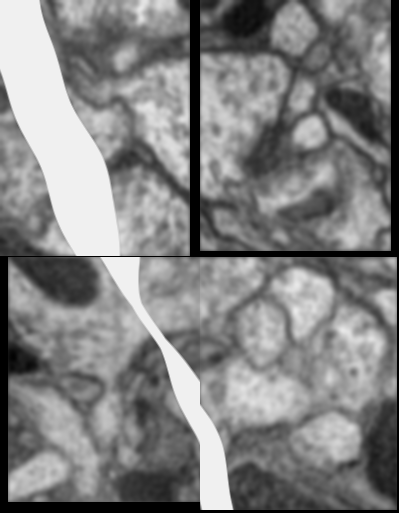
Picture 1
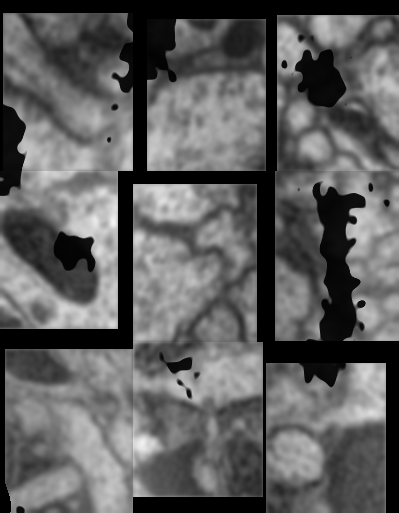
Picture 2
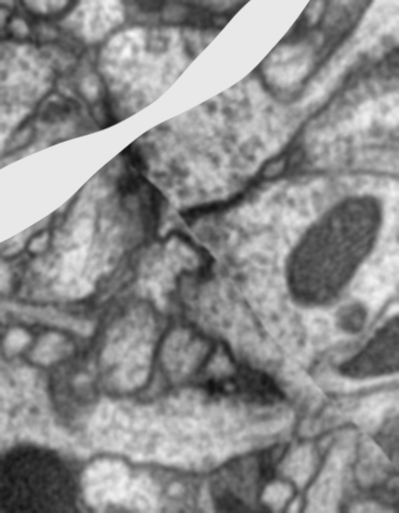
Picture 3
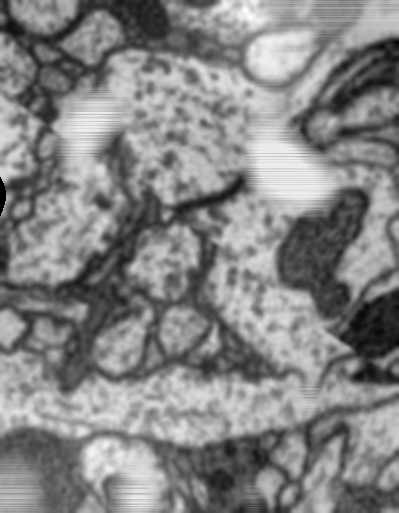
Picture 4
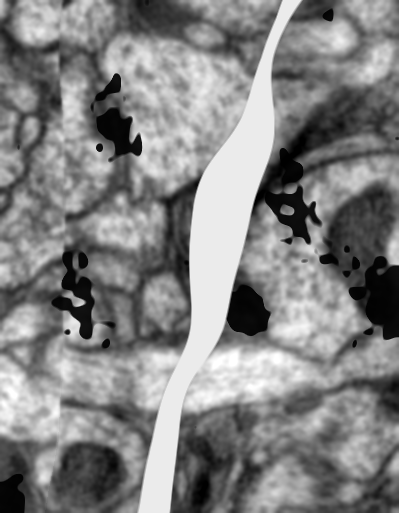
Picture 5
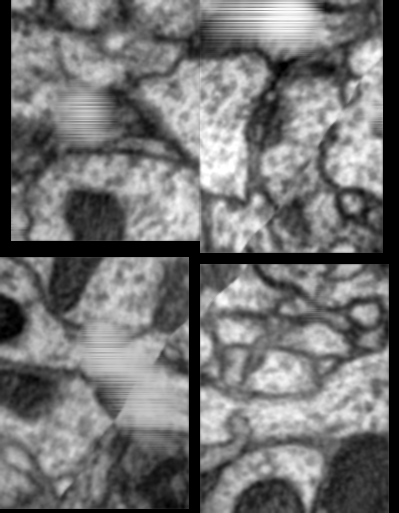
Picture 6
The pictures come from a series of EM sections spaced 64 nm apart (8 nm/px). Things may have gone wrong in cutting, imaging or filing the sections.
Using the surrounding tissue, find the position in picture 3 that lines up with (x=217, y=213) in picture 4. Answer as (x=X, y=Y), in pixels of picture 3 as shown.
(x=221, y=218)

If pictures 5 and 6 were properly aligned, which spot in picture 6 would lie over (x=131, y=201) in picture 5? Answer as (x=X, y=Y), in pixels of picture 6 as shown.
(x=245, y=201)

